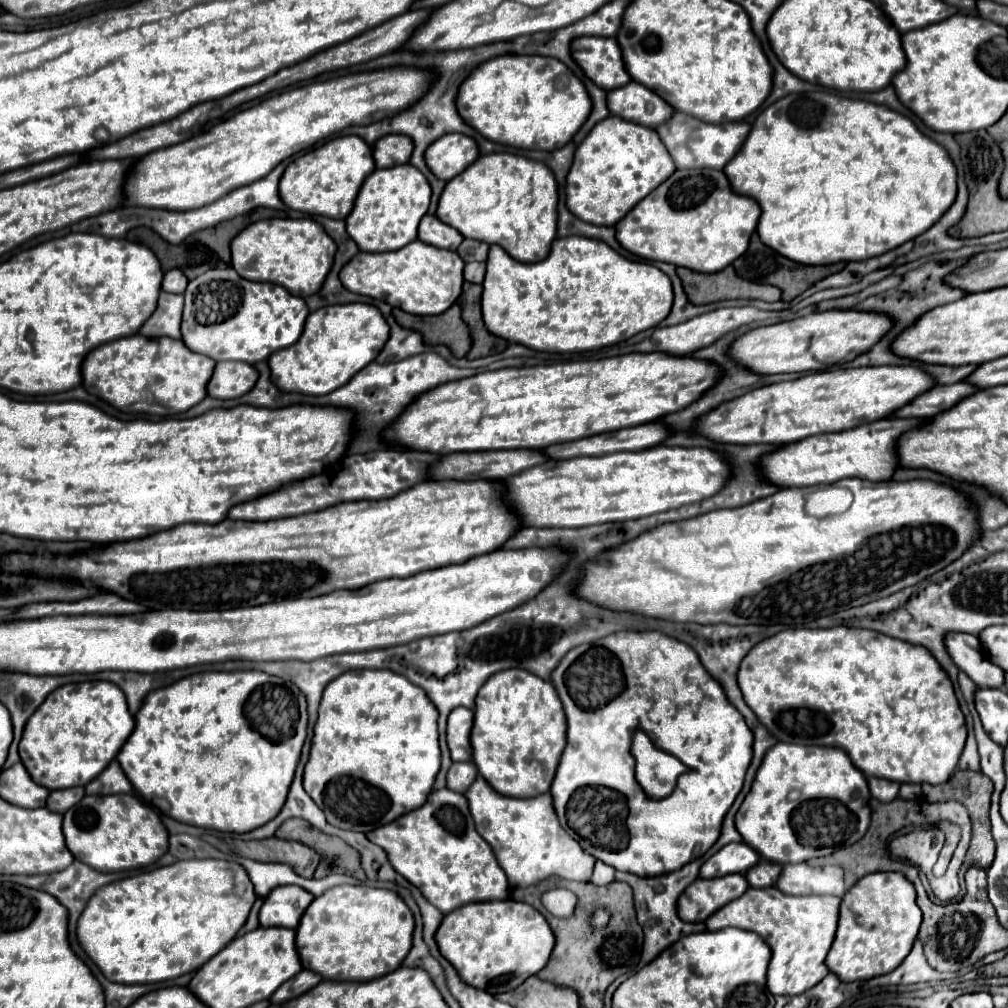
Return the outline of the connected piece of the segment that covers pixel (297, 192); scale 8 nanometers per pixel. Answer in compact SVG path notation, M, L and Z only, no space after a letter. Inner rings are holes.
M357 135L335 137L321 147L299 155L287 165L279 181L279 197L289 209L307 215L345 219L353 209L353 201L361 183L371 171L375 171L375 163L371 147L363 143L363 139L359 139Z

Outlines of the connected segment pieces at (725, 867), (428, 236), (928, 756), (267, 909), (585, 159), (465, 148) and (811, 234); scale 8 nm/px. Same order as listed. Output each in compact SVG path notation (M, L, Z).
M729 843L701 867L701 877L711 879L729 873L745 873L755 863L759 863L759 853L747 843Z
M425 215L419 223L419 241L429 243L433 247L455 251L463 241L463 237L459 231L439 221L435 215Z
M831 627L831 629L785 629L773 637L763 639L759 645L755 645L745 659L739 665L737 671L737 683L743 693L745 703L751 707L751 711L757 715L757 719L769 729L769 733L777 741L785 743L797 743L797 745L829 745L839 747L847 751L853 765L863 771L867 777L883 777L897 783L931 783L939 785L945 783L951 777L951 771L955 771L959 755L965 745L967 729L963 721L963 713L959 709L959 703L953 693L953 685L947 679L947 673L941 671L939 663L935 663L933 655L927 655L923 647L915 647L911 643L897 641L893 637L887 637L883 633L871 631L871 629L855 629L855 627Z
M295 885L275 887L259 911L259 923L263 927L289 927L295 929L303 911L313 901L313 895Z
M609 115L575 149L565 185L567 209L587 223L615 225L673 171L675 163L653 129Z
M449 133L431 143L425 151L425 163L437 179L449 181L465 171L479 157L477 143L461 133Z
M827 91L789 93L783 99L769 105L767 109L763 109L757 115L743 147L739 149L739 155L735 155L735 159L731 159L731 163L727 163L723 173L727 175L729 185L735 193L751 197L759 203L761 219L757 223L757 233L759 233L761 243L771 247L779 255L783 255L795 263L801 263L801 265L831 265L831 263L839 263L839 261L863 261L863 259L887 253L887 251L903 245L905 241L915 239L915 235L921 235L923 231L927 231L927 227L931 227L931 223L935 223L935 219L939 219L939 215L943 215L943 211L947 211L947 205L951 205L955 201L955 187L957 187L957 169L955 169L951 157L947 155L947 151L939 143L925 137L913 125L911 119L903 117L897 111L891 111L885 105L849 99L849 97L841 97L835 93L827 93Z

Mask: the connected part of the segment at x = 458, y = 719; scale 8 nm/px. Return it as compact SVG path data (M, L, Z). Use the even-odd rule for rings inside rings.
M457 707L451 711L447 721L447 743L451 749L453 761L469 761L471 759L471 743L469 733L473 727L473 711L465 707Z

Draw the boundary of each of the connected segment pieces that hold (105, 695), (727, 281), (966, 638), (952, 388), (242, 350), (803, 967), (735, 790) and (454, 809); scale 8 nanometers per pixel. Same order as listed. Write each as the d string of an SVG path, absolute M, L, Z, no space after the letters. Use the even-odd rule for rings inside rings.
M69 683L55 689L31 715L19 743L19 755L35 783L49 791L87 785L117 757L133 727L125 695L115 683Z
M725 267L719 273L695 273L689 269L677 269L677 275L683 283L687 299L693 305L715 303L721 299L761 299L761 301L779 301L781 291L771 285L757 285L737 277L733 267Z
M947 633L943 639L949 657L953 663L965 671L977 687L995 687L1003 689L1003 669L993 665L979 639L969 633Z
M953 383L953 385L935 385L931 391L925 391L899 411L891 415L891 419L905 419L905 417L919 417L929 419L935 417L941 411L951 409L951 405L959 403L963 397L975 393L977 387L971 387L969 383Z
M233 267L211 269L189 281L185 289L181 339L191 351L215 361L245 361L255 365L271 353L293 345L303 331L307 315L305 301L279 285L247 281Z
M749 887L739 899L711 915L705 925L707 931L737 927L757 933L773 953L767 969L769 991L773 995L801 995L829 973L825 967L825 955L829 953L835 937L839 905L841 897L791 897L781 893L777 887Z
M619 631L619 633L611 633L603 639L599 639L599 647L591 647L587 653L583 653L565 673L565 685L563 683L553 683L553 687L557 689L559 693L559 699L563 703L563 709L565 709L565 717L567 717L567 745L565 745L565 751L561 755L561 763L557 767L557 775L553 779L553 785L551 785L551 795L553 795L553 807L557 809L559 813L559 819L561 819L561 825L577 839L577 843L583 847L583 851L587 851L591 857L611 865L611 867L617 867L619 871L627 871L627 873L635 873L635 875L641 875L641 877L655 877L655 875L663 875L667 871L675 871L683 865L687 865L689 861L693 859L699 859L719 837L721 833L721 823L723 823L723 817L725 813L729 811L729 807L733 805L735 797L739 795L741 787L743 787L743 781L745 781L745 771L749 767L749 761L751 761L751 743L753 743L753 735L749 731L749 727L745 725L743 721L743 715L739 715L739 711L735 711L735 707L731 707L729 699L725 697L721 685L705 671L705 667L701 665L699 661L699 655L687 645L687 643L681 643L673 637L667 637L665 633L659 633L659 631L643 631L643 633L637 633L637 631ZM571 699L579 705L579 707L585 707L585 709L599 709L599 711L579 711L579 707L575 707L575 703L571 703ZM633 729L643 729L651 741L655 743L655 747L659 749L665 749L667 753L675 755L681 763L685 763L689 767L689 771L685 775L679 777L679 783L677 783L677 789L663 801L651 801L647 799L647 795L643 793L643 789L639 787L639 783L635 781L635 761L629 753L629 743L631 743L631 733Z
M451 789L431 791L427 801L399 819L367 833L387 851L391 865L441 913L477 901L509 899L509 883L489 843L475 831L465 795Z

